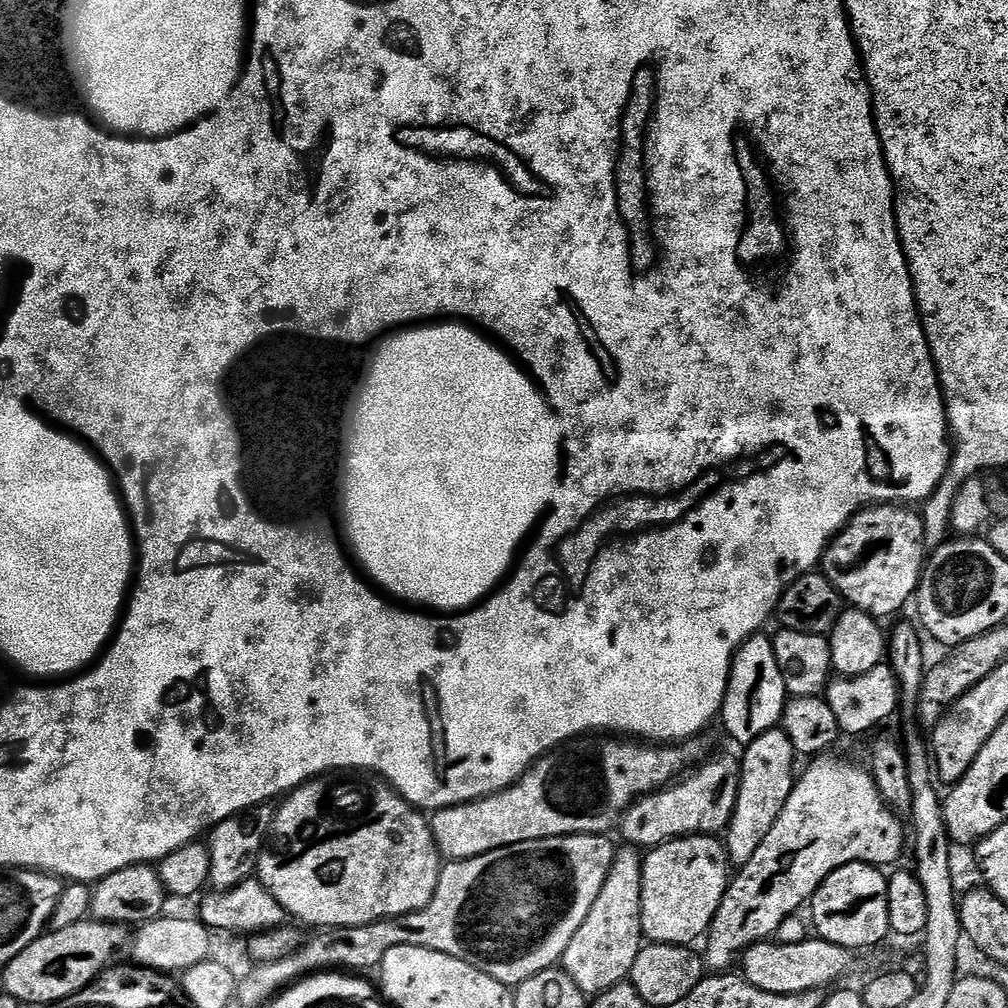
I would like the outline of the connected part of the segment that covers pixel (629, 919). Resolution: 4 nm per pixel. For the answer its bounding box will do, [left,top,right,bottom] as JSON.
[562,851,642,994]

